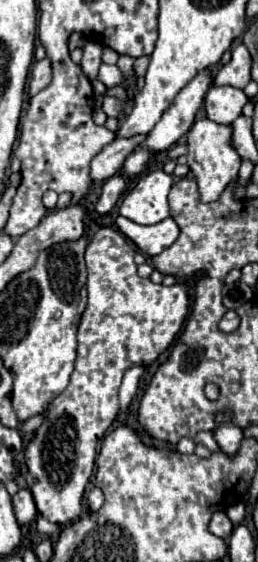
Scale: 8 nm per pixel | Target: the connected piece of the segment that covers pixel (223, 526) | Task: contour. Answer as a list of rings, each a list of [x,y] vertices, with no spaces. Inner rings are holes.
[[[216,512],[216,514],[212,516],[208,528],[210,528],[212,534],[216,534],[216,536],[220,536],[220,538],[224,538],[224,540],[228,540],[230,534],[232,534],[232,522],[230,522],[230,518],[228,518],[224,512]]]

